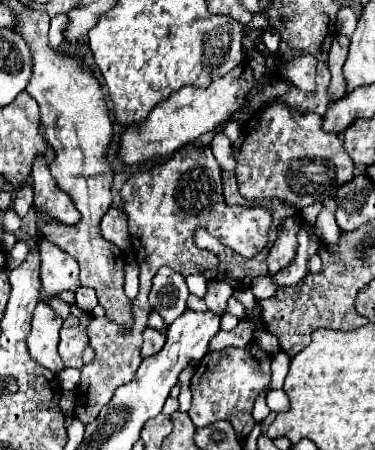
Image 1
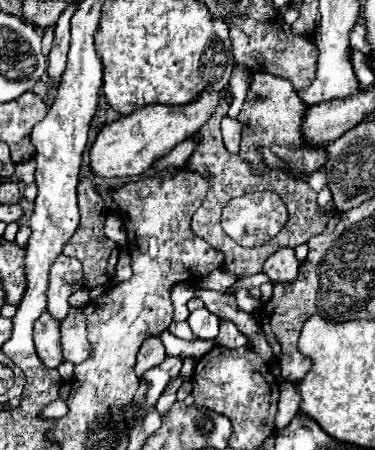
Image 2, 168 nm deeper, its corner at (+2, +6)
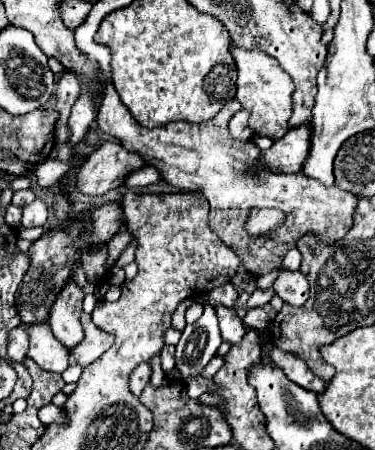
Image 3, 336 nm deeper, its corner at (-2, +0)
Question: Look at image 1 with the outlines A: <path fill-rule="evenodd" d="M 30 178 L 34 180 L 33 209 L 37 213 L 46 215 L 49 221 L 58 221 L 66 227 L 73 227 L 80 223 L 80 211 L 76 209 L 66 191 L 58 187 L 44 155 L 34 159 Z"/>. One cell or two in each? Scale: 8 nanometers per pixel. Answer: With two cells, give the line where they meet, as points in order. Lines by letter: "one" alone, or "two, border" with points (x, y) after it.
A: one

